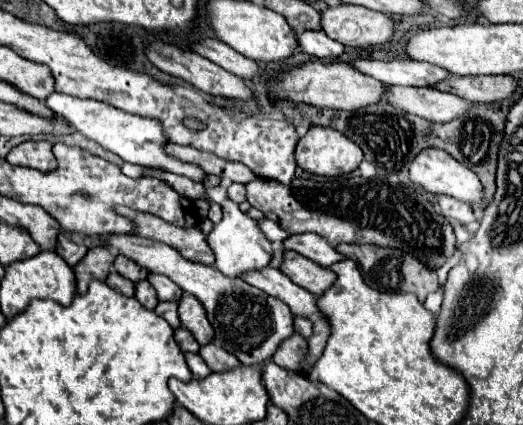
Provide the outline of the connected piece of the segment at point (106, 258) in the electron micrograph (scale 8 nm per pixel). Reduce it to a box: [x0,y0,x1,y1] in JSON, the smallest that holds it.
[74,246,114,294]

